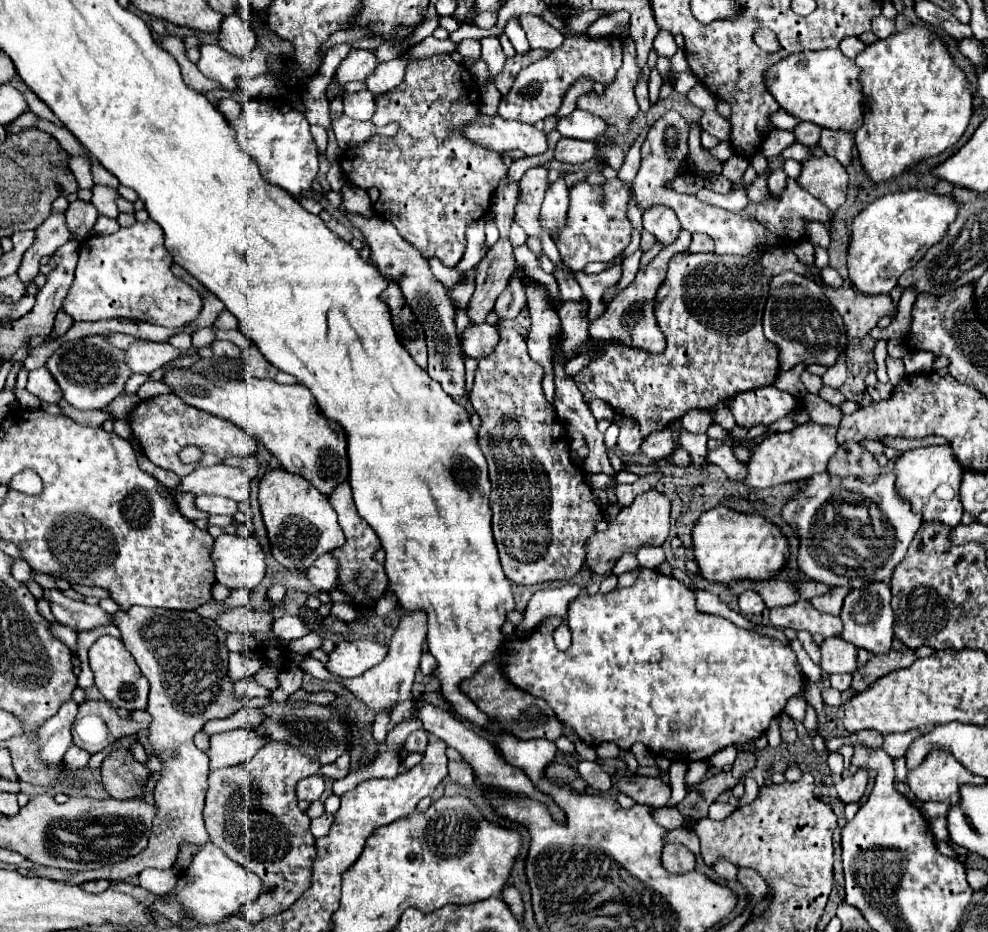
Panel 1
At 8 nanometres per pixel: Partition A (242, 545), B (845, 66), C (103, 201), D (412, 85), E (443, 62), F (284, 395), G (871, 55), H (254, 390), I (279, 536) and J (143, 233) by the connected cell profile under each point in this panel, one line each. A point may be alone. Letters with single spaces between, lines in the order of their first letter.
A
B
C
D E
F H
G
I
J

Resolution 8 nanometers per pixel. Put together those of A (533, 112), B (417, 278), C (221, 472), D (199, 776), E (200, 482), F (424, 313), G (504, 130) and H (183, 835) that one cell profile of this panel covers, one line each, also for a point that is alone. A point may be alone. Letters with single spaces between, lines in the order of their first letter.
A
B F
C E
D H
G

